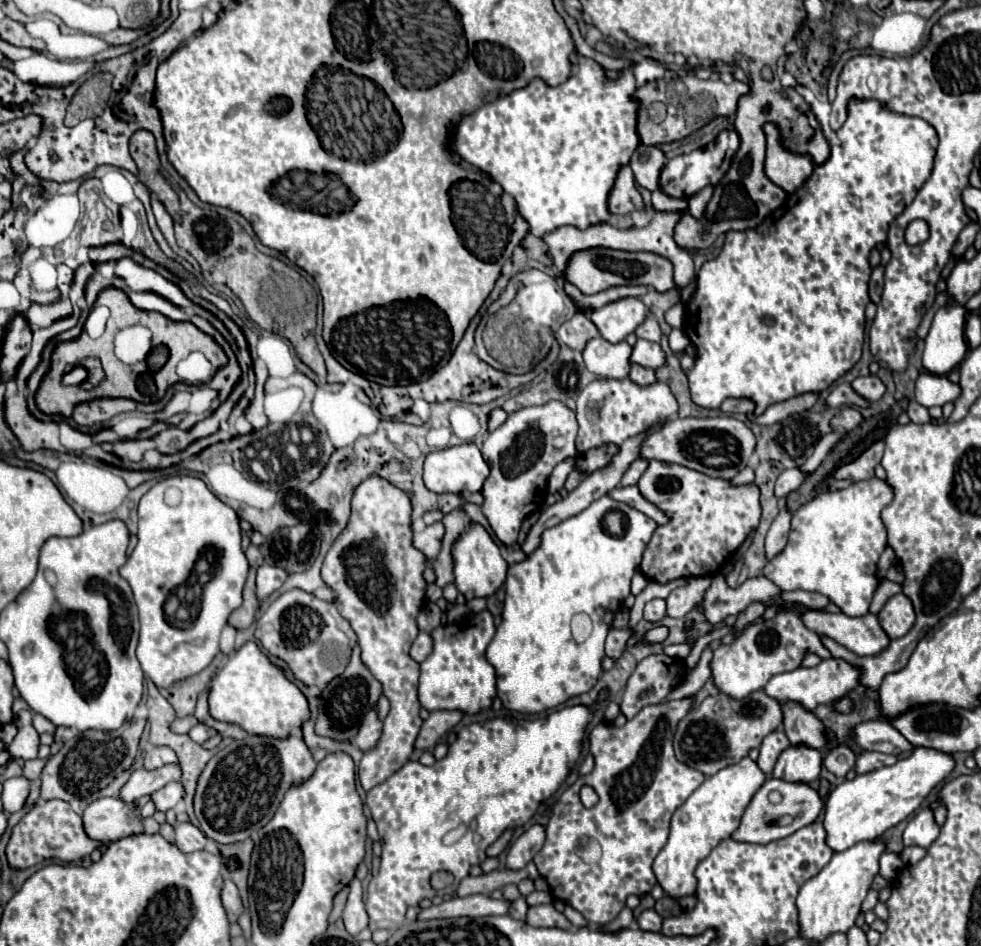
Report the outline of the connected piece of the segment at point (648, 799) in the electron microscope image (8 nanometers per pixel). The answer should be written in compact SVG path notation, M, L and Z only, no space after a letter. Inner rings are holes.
M684 697L678 701L672 699L644 707L636 717L628 719L624 727L616 727L614 723L596 725L588 735L590 755L594 757L592 773L578 777L576 783L562 791L556 805L552 807L552 815L546 827L546 841L544 847L536 853L534 863L538 867L538 873L546 879L552 897L582 913L584 919L592 925L612 923L626 907L628 895L642 897L650 893L650 889L656 885L652 861L656 859L656 853L660 853L660 849L664 847L664 841L668 841L668 821L672 819L672 813L700 787L700 781L704 781L704 773L676 761L672 749L676 725L688 715L692 707L694 697ZM584 783L594 787L600 797L598 805L592 809L586 809L578 799L580 787ZM588 839L592 839L600 847L600 859L592 861L584 855L584 851L592 851L588 847Z

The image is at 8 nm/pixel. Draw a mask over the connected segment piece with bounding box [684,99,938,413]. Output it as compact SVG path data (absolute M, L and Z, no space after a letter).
M852 99L850 101L848 119L836 133L838 133L840 145L832 147L830 159L824 165L814 167L814 171L806 179L806 183L796 193L792 193L788 197L786 205L776 209L770 215L770 219L764 221L756 229L728 231L724 249L718 255L718 259L706 261L702 265L702 269L700 269L700 273L696 277L698 279L698 289L696 289L694 297L690 299L690 303L686 303L686 319L684 319L684 331L686 331L686 335L690 337L690 341L698 349L696 363L688 371L690 393L692 393L692 401L696 405L708 407L708 409L718 409L720 403L726 397L734 397L734 399L756 401L754 413L764 413L764 409L768 409L768 405L786 401L790 397L796 397L796 395L802 395L802 393L808 393L808 391L824 391L824 389L828 389L838 377L842 377L846 371L850 371L858 363L860 353L862 353L862 345L864 345L864 327L866 327L864 309L870 303L868 279L870 279L872 269L868 265L868 255L878 243L886 241L890 223L912 203L912 199L916 197L918 189L930 177L934 153L936 153L936 147L938 147L938 139L936 139L936 131L924 119L898 115L894 111L884 109L878 101L862 101L862 99Z

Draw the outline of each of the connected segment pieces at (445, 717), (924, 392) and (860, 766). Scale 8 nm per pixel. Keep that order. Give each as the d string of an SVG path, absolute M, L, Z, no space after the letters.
M432 711L430 717L422 723L414 747L418 751L434 747L460 719L462 719L460 711Z
M920 373L916 379L916 401L924 407L942 407L946 403L952 403L960 397L962 389L960 383L952 383L944 375L934 375L934 373Z
M864 751L858 761L856 761L856 767L854 771L856 773L870 773L870 771L876 771L880 767L888 767L888 765L894 765L898 761L896 755L884 755L884 753L874 753L874 751Z

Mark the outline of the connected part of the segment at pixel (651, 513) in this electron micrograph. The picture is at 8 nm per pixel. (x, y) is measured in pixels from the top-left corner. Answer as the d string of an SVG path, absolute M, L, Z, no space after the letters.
M636 485L610 489L610 491L608 491L608 497L612 497L614 501L624 501L626 505L632 505L634 509L638 509L638 511L642 511L644 515L648 515L650 519L654 519L658 525L664 525L664 523L668 521L658 507L654 507L652 503L648 503L648 501L640 495L640 491L638 491Z

